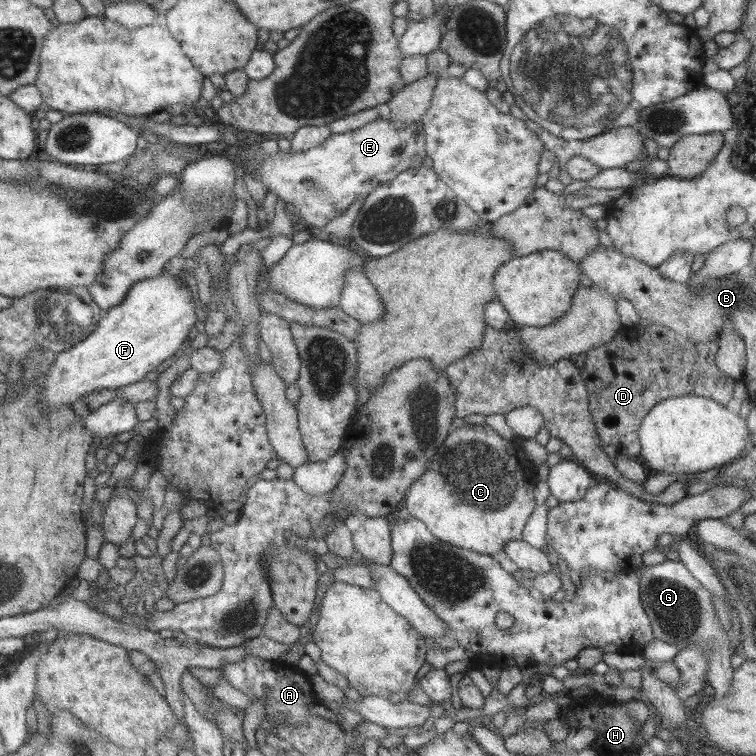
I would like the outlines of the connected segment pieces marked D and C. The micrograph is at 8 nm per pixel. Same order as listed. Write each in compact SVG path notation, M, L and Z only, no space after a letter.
M639 322L631 327L622 325L609 342L583 353L585 360L582 369L579 370L579 375L587 391L588 412L595 422L600 443L603 443L603 446L613 446L617 455L638 459L641 451L637 438L639 424L652 406L669 396L680 397L683 394L693 394L693 396L708 398L729 407L734 401L733 386L736 379L719 371L714 361L716 352L717 339L715 337L707 343L701 343L691 337L677 334L663 325Z
M466 421L463 426L449 430L427 469L407 489L401 505L408 510L409 516L423 522L437 540L492 555L503 550L509 540L522 540L523 526L535 508L532 491L536 485L535 469L519 440L508 442L485 423Z

